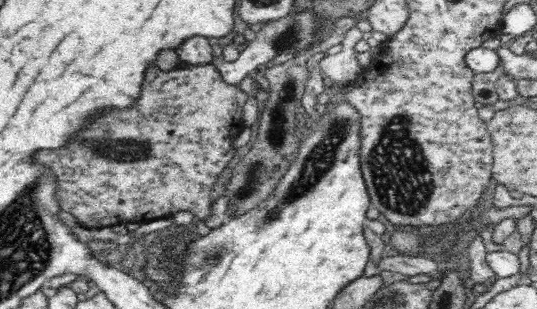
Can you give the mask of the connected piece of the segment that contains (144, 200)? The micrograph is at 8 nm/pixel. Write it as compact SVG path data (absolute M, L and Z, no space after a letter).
M212 62L199 65L182 65L175 67L171 71L162 71L155 64L149 64L147 71L145 71L145 81L141 85L139 97L134 100L130 108L126 110L121 109L105 109L99 117L95 117L93 123L89 123L85 129L81 129L67 147L61 149L41 149L33 153L33 161L43 165L49 173L51 173L56 183L56 200L63 214L67 216L70 222L78 224L83 228L105 228L112 227L116 224L130 225L136 223L141 225L149 223L154 219L161 219L173 216L179 211L189 211L200 219L205 220L211 213L211 189L213 184L217 181L217 177L223 169L235 158L238 157L239 152L233 148L233 141L239 133L244 129L243 124L243 105L249 96L243 93L235 85L227 84L221 76L221 72Z

